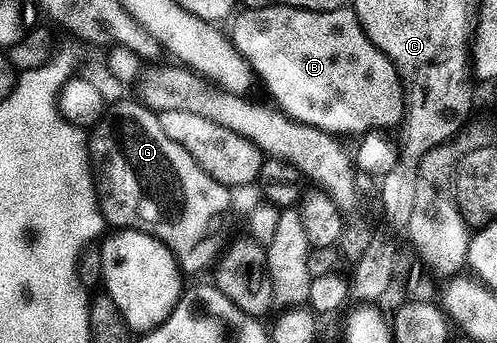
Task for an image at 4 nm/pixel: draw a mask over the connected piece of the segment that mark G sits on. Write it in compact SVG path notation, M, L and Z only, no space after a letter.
M123 99L111 104L88 133L90 168L94 175L94 188L98 191L98 206L107 226L118 229L138 229L152 235L172 251L183 274L209 270L223 248L222 224L230 209L231 190L221 185L180 143L168 139L160 128L158 113L134 99Z

